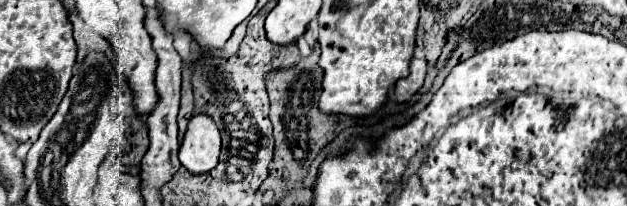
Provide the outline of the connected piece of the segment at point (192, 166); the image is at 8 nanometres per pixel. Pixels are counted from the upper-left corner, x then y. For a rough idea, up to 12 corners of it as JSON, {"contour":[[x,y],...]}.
{"contour":[[207,114],[193,116],[179,148],[193,174],[217,166],[221,136]]}

